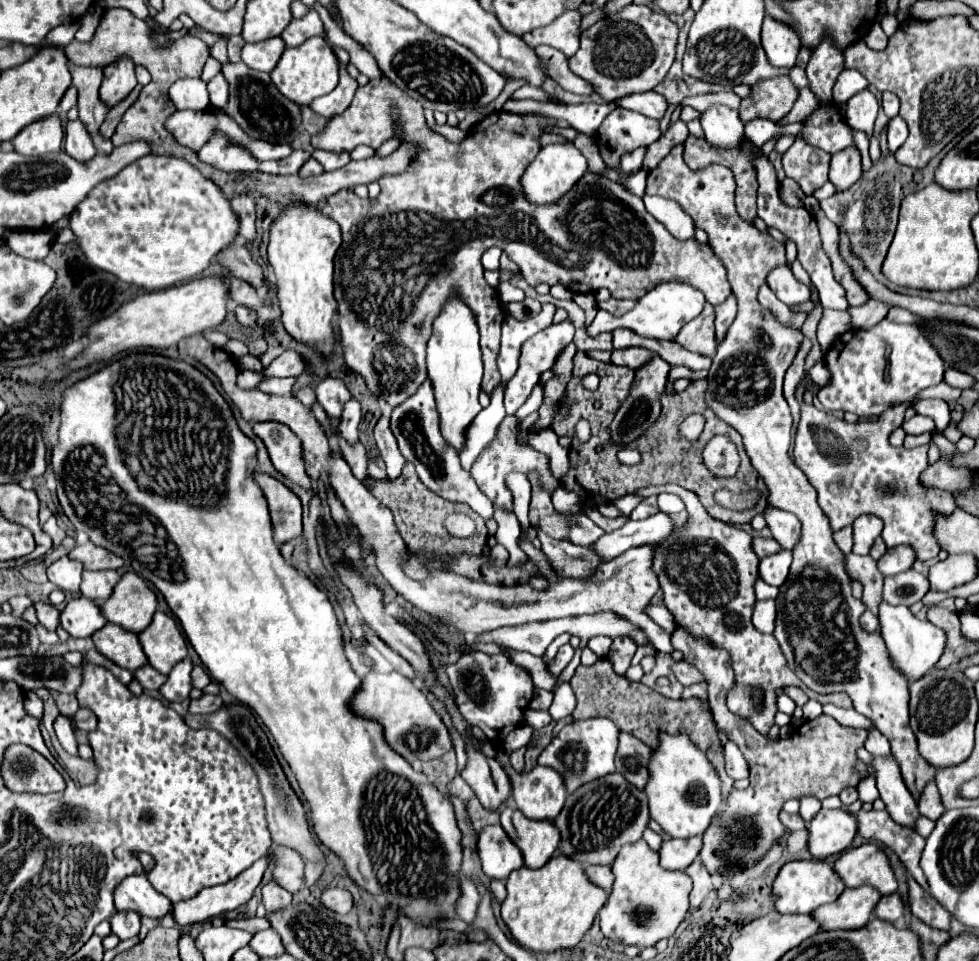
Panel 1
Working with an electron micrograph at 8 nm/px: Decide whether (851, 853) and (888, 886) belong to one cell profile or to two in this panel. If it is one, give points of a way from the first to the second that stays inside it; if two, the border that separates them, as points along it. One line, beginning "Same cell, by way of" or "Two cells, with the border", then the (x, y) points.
Same cell, by way of (880, 882)

